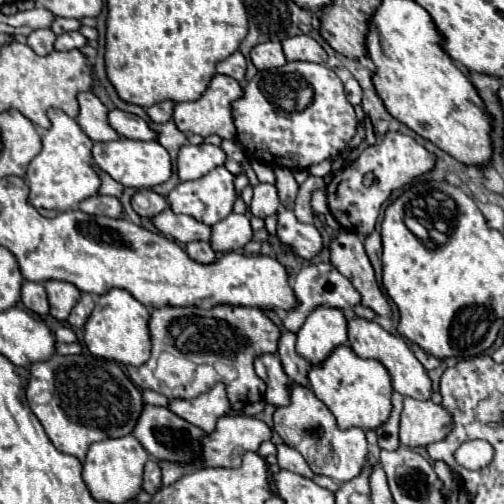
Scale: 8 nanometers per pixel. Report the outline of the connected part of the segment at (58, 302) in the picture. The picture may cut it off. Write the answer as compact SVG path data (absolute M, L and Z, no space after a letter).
M48 280L44 284L46 294L48 294L48 304L50 304L50 314L58 320L66 320L70 310L80 298L80 290L70 284L70 282L58 282L58 280Z

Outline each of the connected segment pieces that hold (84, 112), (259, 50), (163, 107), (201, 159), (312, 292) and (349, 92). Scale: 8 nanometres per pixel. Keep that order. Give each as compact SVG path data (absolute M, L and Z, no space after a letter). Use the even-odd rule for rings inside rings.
M80 92L78 94L78 104L80 104L80 114L76 122L84 130L84 134L90 140L118 140L120 136L108 126L106 120L106 106L92 94L92 92Z
M264 42L254 46L250 52L250 58L258 70L270 70L270 68L278 68L286 64L280 42Z
M166 100L166 102L158 102L158 104L150 106L150 108L146 110L146 114L150 116L152 122L162 124L162 122L168 122L168 120L172 118L172 110L174 110L174 104L172 104L170 100Z
M200 144L200 146L182 146L178 152L178 178L180 182L186 180L196 180L208 174L212 168L222 166L226 162L226 154L222 148L212 146L212 144Z
M326 262L312 264L312 266L308 266L308 268L300 270L298 276L290 282L290 288L294 290L296 306L286 312L286 318L284 318L282 324L286 326L286 330L292 330L292 332L296 332L296 330L302 326L304 318L306 318L316 306L332 306L332 308L340 308L340 310L344 310L346 314L350 314L352 308L354 308L356 304L360 304L360 294L358 294L358 290L352 286L352 282L350 282L346 276L342 276L332 264L326 264Z
M350 78L350 80L344 84L344 90L346 90L346 98L348 98L352 104L360 104L360 100L362 100L362 88L360 88L360 84L358 84L354 78Z

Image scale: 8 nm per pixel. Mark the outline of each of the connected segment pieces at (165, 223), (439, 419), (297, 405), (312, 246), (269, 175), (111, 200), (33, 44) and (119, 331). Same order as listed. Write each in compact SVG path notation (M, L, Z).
M166 208L162 214L156 214L150 220L164 236L170 236L182 244L188 244L192 240L208 240L210 238L210 226L206 226L190 216L174 214L170 208Z
M404 398L400 416L400 444L408 448L428 446L442 440L452 428L450 414L432 400Z
M290 382L288 392L290 404L278 406L274 410L274 430L280 434L280 438L288 446L294 446L306 458L306 464L314 474L324 474L336 482L348 482L356 478L368 456L368 442L364 438L364 430L340 430L330 410L314 396L308 386L298 386L296 382Z
M282 210L278 214L278 238L292 246L302 258L312 258L322 248L320 232L312 224L298 222L292 210Z
M258 160L252 161L252 168L255 171L257 178L262 183L276 183L276 177L271 166L264 164L264 162L258 162Z
M96 194L96 196L90 196L90 198L82 200L78 204L78 208L86 214L108 216L108 218L120 218L120 212L122 212L122 204L120 204L118 198L102 196L102 194Z
M50 28L34 30L34 32L28 36L28 46L30 46L36 54L44 56L44 54L48 54L48 52L54 50L54 38L56 38L56 34L54 34Z
M112 288L98 298L88 322L84 324L84 344L98 358L114 360L124 366L140 366L150 356L148 318L150 310L140 304L130 292L122 288Z

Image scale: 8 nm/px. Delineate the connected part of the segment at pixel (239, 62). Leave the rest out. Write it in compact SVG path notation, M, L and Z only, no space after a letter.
M234 52L232 56L228 56L226 60L216 64L216 72L242 82L244 80L244 72L246 72L246 60L244 60L244 56L240 52Z

